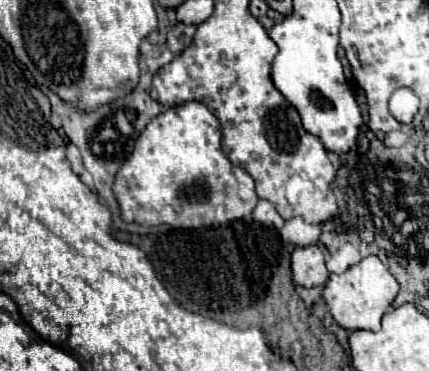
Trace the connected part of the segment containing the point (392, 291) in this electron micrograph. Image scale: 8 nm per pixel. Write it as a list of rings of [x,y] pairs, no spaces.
[[[364,257],[358,265],[346,269],[340,275],[330,275],[328,283],[324,285],[324,301],[328,305],[330,315],[336,319],[340,327],[346,331],[378,331],[380,319],[386,313],[386,309],[394,303],[394,297],[398,295],[398,281],[392,277],[388,267],[378,257]]]

